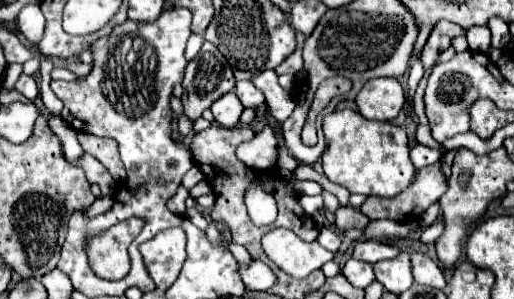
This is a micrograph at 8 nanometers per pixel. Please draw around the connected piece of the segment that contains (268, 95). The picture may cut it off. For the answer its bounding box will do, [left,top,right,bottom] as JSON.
[252,70,297,122]

